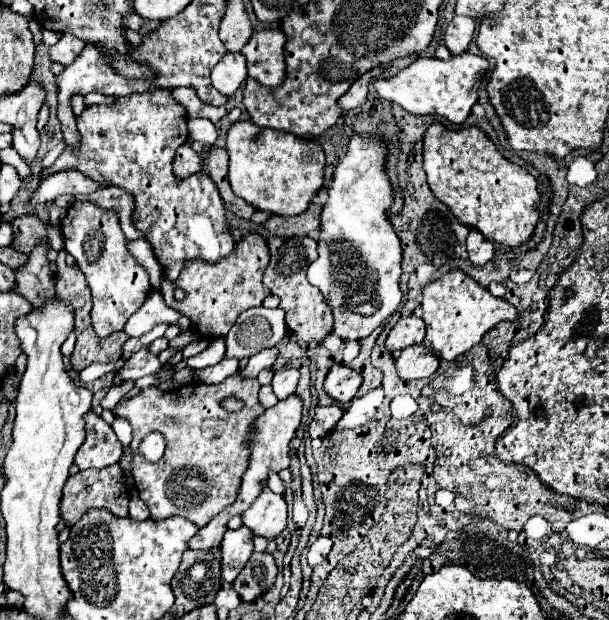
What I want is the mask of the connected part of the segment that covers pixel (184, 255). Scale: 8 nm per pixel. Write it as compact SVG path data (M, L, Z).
M171 90L131 94L119 98L115 106L85 108L77 118L83 140L79 156L65 150L53 166L43 168L39 174L39 180L45 180L45 176L51 176L53 172L77 168L91 180L119 186L133 194L133 224L137 230L143 226L143 240L151 244L169 282L179 278L187 262L203 260L215 264L227 258L235 248L231 226L225 218L225 206L211 176L193 174L189 178L177 178L171 170L175 150L189 136L185 118L187 112L173 100Z

